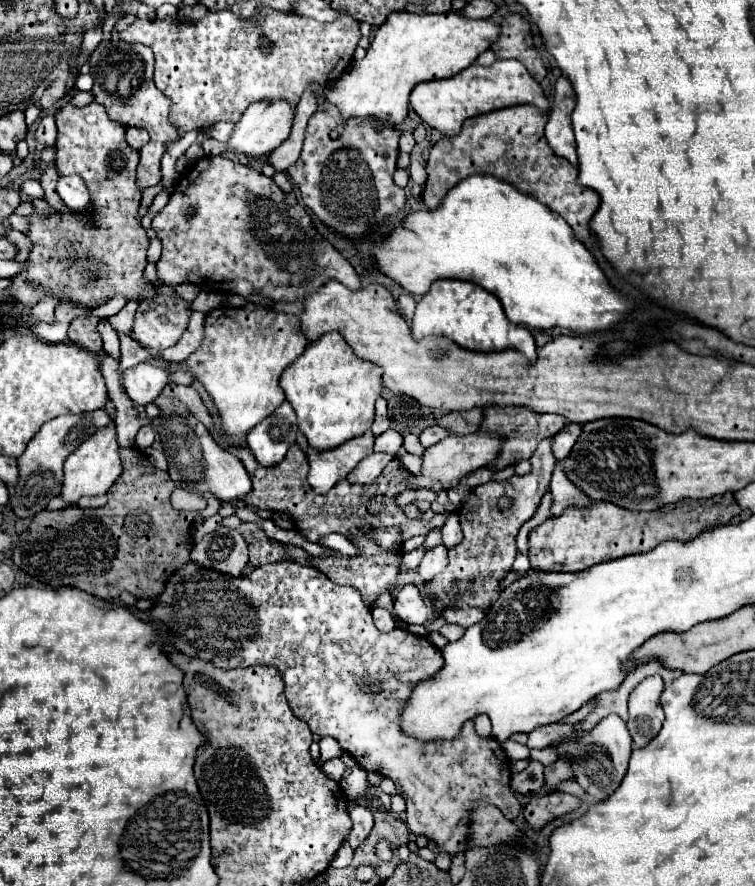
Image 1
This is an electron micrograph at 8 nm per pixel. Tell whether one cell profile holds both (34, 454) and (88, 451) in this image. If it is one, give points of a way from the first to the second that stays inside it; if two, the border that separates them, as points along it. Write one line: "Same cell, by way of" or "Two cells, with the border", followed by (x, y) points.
Two cells, with the border (60, 496), (64, 478), (63, 468), (67, 456), (79, 448), (83, 442), (86, 442), (87, 438), (113, 423)

